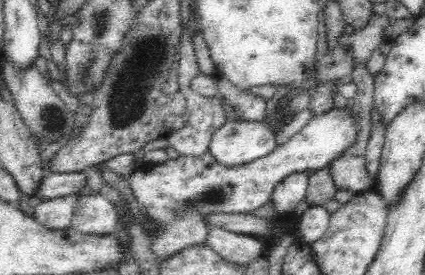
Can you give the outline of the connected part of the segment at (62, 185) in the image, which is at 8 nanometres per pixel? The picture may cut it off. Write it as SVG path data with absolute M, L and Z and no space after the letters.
M86 171L48 174L44 176L41 182L38 194L32 197L38 198L38 202L42 202L52 198L77 194L87 184L88 176L86 175Z

